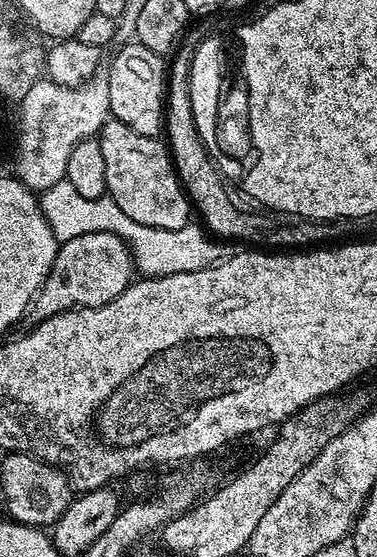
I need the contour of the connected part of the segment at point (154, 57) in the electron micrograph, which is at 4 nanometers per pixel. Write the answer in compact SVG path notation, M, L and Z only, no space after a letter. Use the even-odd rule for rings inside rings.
M131 43L126 45L114 57L114 62L109 62L108 68L108 103L110 104L109 116L113 120L132 127L132 131L140 131L140 135L158 137L164 129L164 110L167 100L168 65L163 54L148 51L148 47Z

